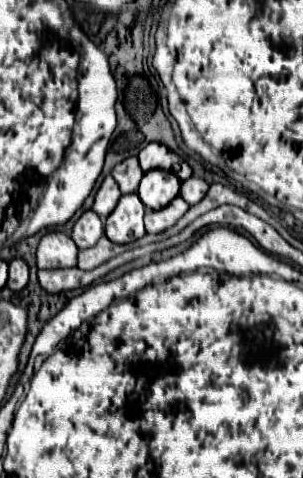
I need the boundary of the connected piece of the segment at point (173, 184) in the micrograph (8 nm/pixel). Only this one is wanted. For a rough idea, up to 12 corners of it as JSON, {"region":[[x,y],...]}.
{"region":[[167,169],[143,175],[139,197],[157,211],[179,195],[181,181]]}

